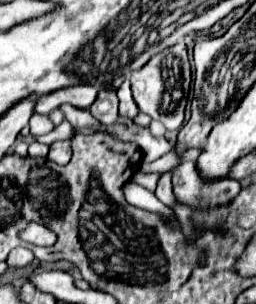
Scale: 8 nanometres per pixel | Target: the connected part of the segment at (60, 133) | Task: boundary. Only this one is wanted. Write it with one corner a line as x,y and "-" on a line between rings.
62,121
58,127
54,127
52,133
36,137
36,140
40,143
51,145
52,141
58,141
58,139
70,139
70,135
72,135
72,125
68,121

